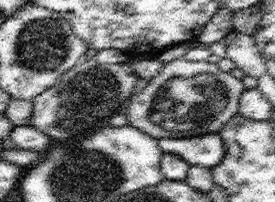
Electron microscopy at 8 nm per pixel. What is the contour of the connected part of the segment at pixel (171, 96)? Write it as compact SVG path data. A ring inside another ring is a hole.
M183 58L167 63L154 80L129 100L127 112L130 116L130 124L143 129L158 140L195 138L200 135L221 133L224 127L239 114L242 97L248 90L244 79L238 79L232 73L222 71L220 65L210 61L188 61Z

